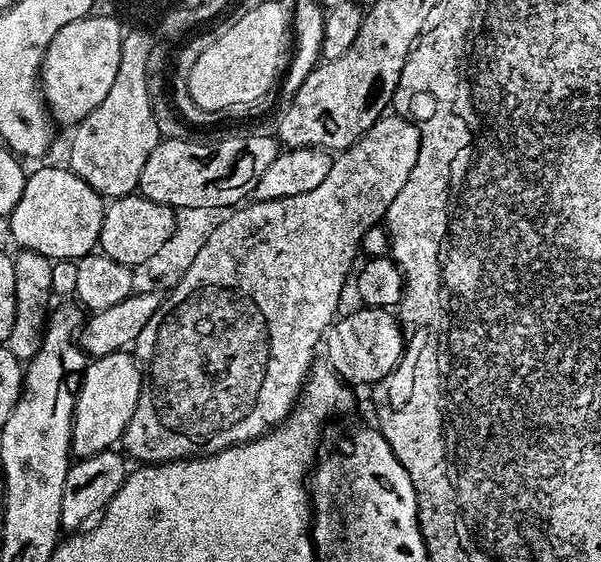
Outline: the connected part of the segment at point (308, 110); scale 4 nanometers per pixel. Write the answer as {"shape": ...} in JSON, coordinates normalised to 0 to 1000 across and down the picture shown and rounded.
{"shape":[[[606,34],[596,69],[582,91],[564,105],[534,107],[516,126],[456,231],[468,260],[483,265],[507,265],[524,258],[529,265],[571,269],[606,242],[631,208],[641,206],[652,187],[664,133],[659,130],[659,87],[616,87],[616,34]]]}

